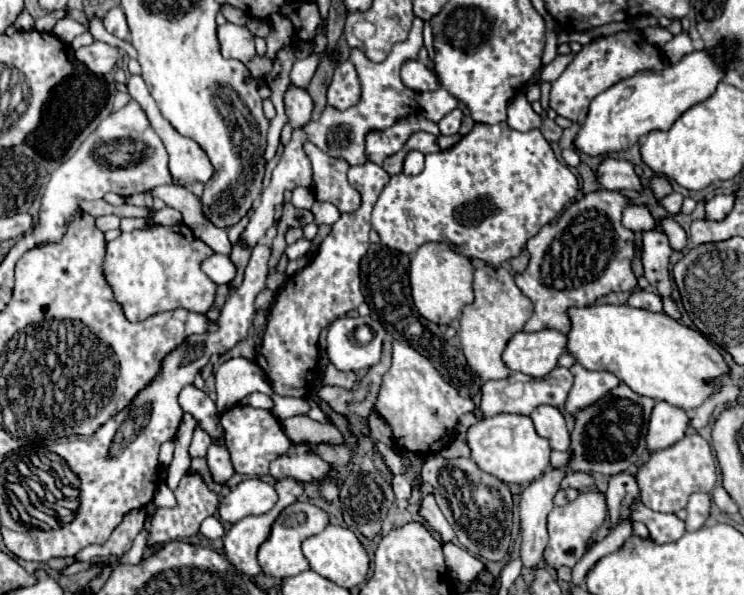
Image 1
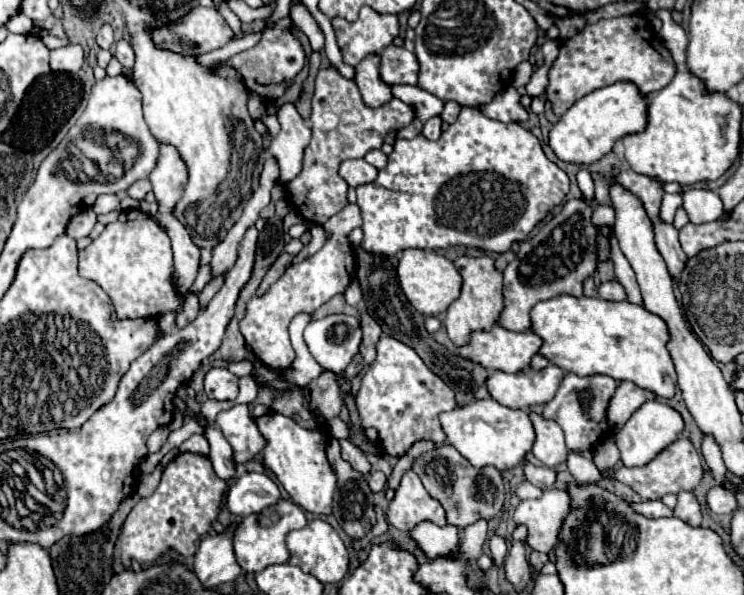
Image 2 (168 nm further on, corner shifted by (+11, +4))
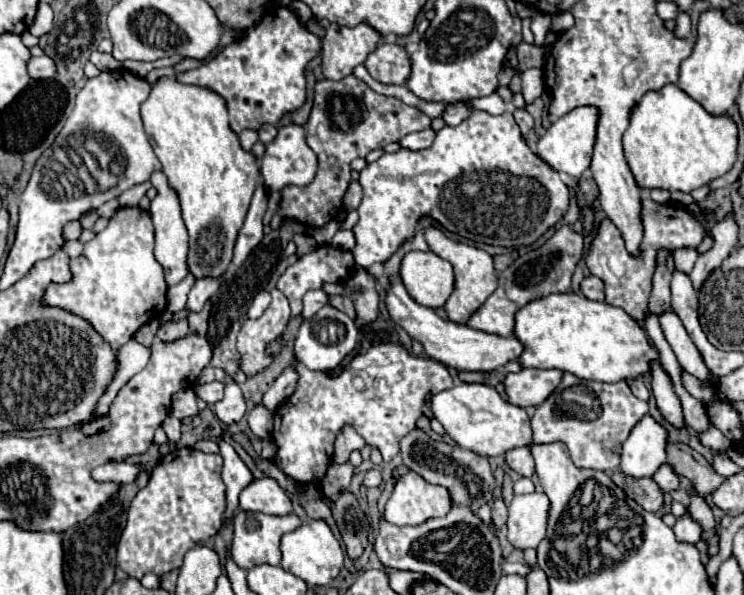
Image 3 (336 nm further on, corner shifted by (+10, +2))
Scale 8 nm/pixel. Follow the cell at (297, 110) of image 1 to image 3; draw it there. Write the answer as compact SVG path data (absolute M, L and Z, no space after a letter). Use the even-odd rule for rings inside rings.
M287 124L279 128L277 138L265 146L265 154L261 158L261 174L267 190L283 190L285 186L307 186L313 180L317 170L317 156L305 142L305 128L297 124Z

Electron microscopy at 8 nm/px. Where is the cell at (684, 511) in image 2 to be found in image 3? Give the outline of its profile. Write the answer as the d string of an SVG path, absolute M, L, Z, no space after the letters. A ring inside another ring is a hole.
M687 510L681 518L677 518L677 522L675 522L675 526L673 526L673 532L675 532L675 536L677 536L679 542L697 544L697 542L701 540L703 528L701 528L701 524L699 524L699 522L689 514L689 510Z

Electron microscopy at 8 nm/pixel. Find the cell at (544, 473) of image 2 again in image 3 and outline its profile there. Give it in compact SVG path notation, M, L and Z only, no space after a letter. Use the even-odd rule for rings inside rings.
M527 446L525 448L517 448L517 450L511 450L509 454L505 454L505 462L519 476L531 478L535 474L535 462L533 462L533 456L531 456L531 452L529 452Z

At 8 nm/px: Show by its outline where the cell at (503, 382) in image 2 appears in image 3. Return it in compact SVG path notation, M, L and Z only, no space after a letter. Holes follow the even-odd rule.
M527 368L517 374L507 374L503 382L507 402L521 408L539 406L559 386L561 378L563 378L563 372L555 368L553 370Z

